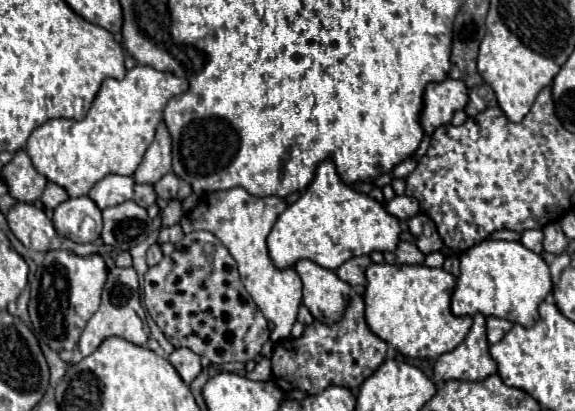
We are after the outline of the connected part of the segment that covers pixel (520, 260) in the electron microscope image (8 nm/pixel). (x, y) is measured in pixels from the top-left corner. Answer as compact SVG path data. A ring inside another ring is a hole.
M484 240L460 256L460 276L458 276L456 290L452 294L452 314L474 316L476 312L480 312L484 316L508 318L514 324L530 328L538 320L538 306L548 296L550 290L552 290L550 270L540 254L534 254L532 250L524 248L520 242Z

